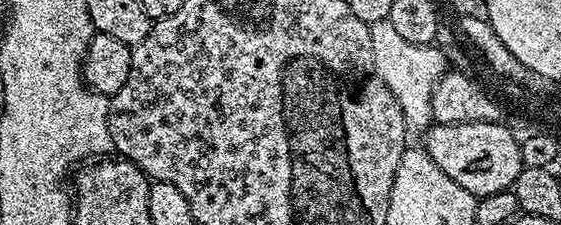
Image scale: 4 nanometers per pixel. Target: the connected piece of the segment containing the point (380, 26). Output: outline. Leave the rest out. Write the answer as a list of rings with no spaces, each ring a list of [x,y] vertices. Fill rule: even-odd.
[[[389,19],[379,20],[371,25],[374,38],[374,56],[376,58],[376,74],[382,77],[386,86],[394,94],[394,98],[404,114],[409,129],[424,130],[433,123],[432,92],[435,91],[441,77],[446,72],[444,56],[432,44],[415,44],[402,38]]]

